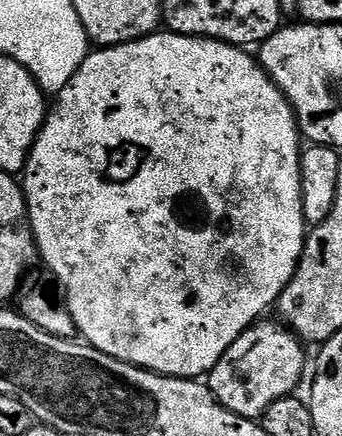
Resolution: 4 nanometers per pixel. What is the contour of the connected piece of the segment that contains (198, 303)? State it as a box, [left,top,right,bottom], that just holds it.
[20,33,308,379]

